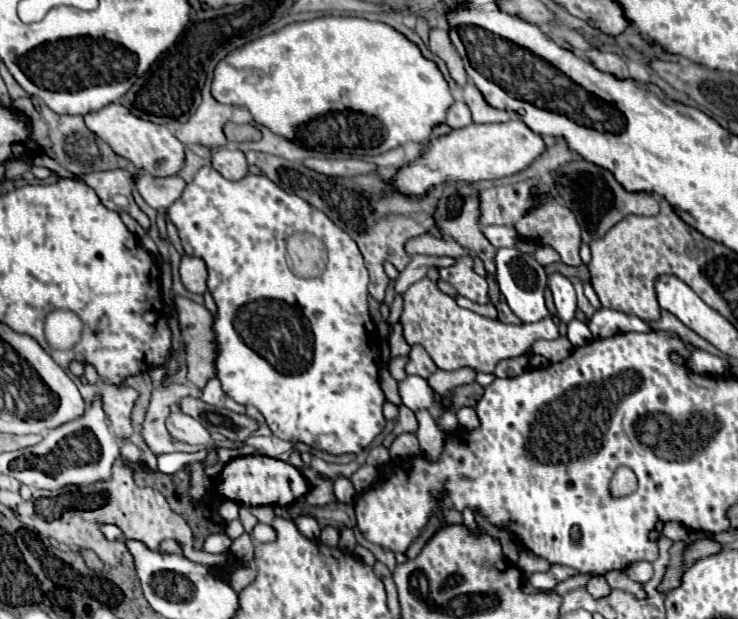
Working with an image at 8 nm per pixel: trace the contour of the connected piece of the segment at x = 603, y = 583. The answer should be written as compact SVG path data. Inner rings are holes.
M593 576L589 580L589 584L587 584L587 590L589 590L589 594L595 600L601 600L601 598L605 598L605 596L611 594L611 588L609 588L609 584L607 584L607 580L603 576Z

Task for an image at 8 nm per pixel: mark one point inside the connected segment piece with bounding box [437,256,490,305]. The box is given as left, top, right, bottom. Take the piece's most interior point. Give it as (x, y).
(469, 284)

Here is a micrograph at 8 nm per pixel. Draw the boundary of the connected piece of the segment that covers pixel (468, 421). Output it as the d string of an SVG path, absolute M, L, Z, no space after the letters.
M461 408L461 410L455 410L455 412L459 416L459 424L461 424L463 430L465 430L465 426L471 426L471 431L477 428L479 418L475 416L475 410L473 408Z

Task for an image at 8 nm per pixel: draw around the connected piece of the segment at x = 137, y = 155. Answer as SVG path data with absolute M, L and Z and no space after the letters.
M115 102L99 112L91 112L83 116L87 128L97 134L103 142L107 142L119 156L127 158L137 170L153 174L153 176L173 176L183 166L183 144L171 134L171 130L165 124L151 124L149 120L143 120L135 116L133 112L127 112L123 104Z

